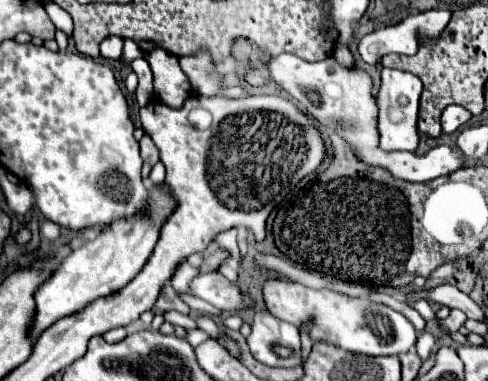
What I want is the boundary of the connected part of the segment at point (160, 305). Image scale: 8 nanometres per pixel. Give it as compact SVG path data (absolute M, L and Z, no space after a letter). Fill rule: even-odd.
M165 286L163 292L161 292L161 296L159 296L159 300L157 300L157 304L155 304L151 311L154 312L154 315L160 314L163 316L167 310L181 312L181 308L185 308L185 306L188 305L183 300L179 300L179 296L173 292L173 288Z

